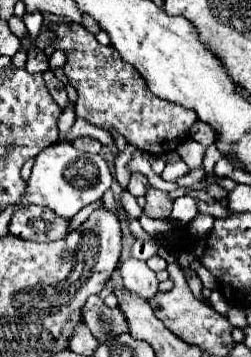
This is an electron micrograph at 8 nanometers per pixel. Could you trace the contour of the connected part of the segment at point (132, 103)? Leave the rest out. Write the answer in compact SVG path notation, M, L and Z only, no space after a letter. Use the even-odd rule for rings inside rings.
M53 22L53 28L43 26L41 34L31 40L29 36L21 40L21 50L29 52L35 46L39 52L45 52L53 44L53 50L63 50L67 62L63 66L69 84L77 90L79 100L75 104L75 114L85 118L89 124L103 130L117 130L125 140L149 154L165 154L175 150L187 136L189 128L197 120L195 110L185 110L183 106L171 106L149 92L143 84L145 80L133 66L123 62L113 50L113 46L101 46L93 34L89 34L81 24Z

